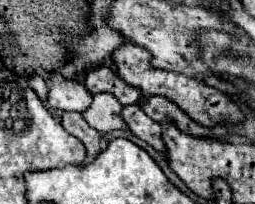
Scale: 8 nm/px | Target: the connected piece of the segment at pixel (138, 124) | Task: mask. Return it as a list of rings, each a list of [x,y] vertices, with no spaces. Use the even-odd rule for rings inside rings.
[[[126,105],[124,111],[122,111],[122,119],[128,123],[128,129],[140,137],[142,141],[146,141],[148,145],[152,145],[156,151],[164,153],[166,155],[166,147],[164,147],[164,141],[162,141],[162,133],[164,133],[164,127],[156,121],[152,121],[142,109],[140,105]]]

